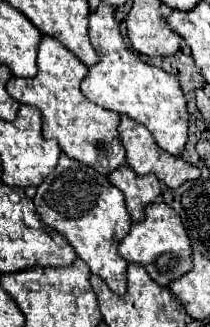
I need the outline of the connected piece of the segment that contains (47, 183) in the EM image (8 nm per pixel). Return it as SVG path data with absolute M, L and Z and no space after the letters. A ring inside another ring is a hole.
M61 152L57 166L37 186L33 202L41 220L69 240L77 256L89 264L91 272L101 276L115 294L125 294L127 262L119 256L117 246L127 236L131 218L125 210L121 190L117 190L117 186L113 186L105 176L101 176L93 168Z

